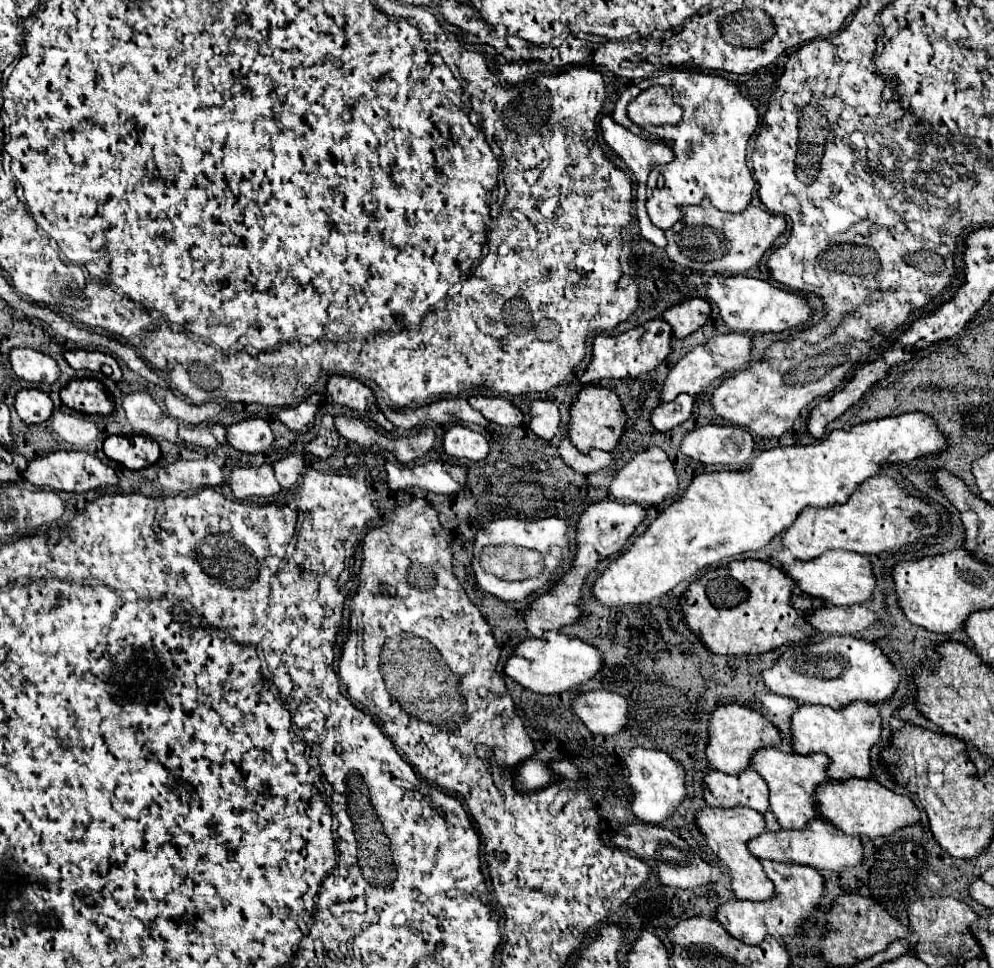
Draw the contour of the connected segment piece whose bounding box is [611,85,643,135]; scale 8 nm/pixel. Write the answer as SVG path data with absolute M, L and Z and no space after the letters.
M633 85L633 87L629 87L619 99L617 99L617 103L615 103L615 109L613 109L613 113L611 113L611 117L613 117L613 121L615 123L619 123L621 127L625 127L625 129L629 129L631 133L637 133L637 135L643 135L643 129L641 127L637 127L635 123L629 123L629 117L625 115L625 103L629 103L629 99L633 99L633 95L637 95L637 85Z

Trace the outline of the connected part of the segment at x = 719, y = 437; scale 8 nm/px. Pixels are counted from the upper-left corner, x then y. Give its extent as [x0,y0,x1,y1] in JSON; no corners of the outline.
[681,425,755,465]

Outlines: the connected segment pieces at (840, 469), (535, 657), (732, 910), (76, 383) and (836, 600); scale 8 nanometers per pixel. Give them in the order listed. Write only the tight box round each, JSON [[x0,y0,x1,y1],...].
[[591,413,945,607],[503,631,603,693],[715,861,823,945],[61,379,113,415],[781,551,875,605]]

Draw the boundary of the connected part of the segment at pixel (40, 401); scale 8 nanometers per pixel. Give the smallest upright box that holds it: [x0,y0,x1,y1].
[15,389,53,423]

